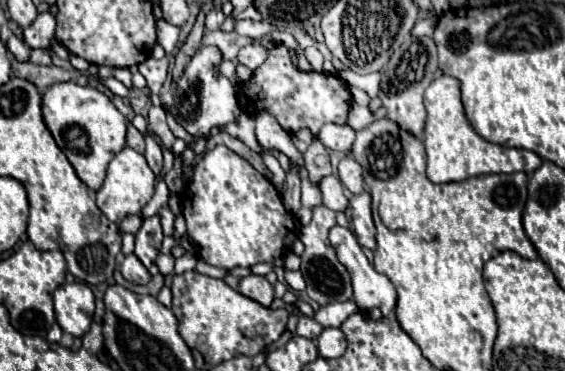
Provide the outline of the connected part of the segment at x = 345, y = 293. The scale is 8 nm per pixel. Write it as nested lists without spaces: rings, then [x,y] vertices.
[[[323,204],[313,206],[313,220],[301,230],[299,240],[305,244],[305,252],[301,254],[301,272],[307,282],[307,294],[317,304],[329,304],[329,302],[343,302],[353,298],[351,290],[351,278],[347,268],[337,260],[335,250],[329,244],[329,228],[335,224],[335,212],[325,208]]]

